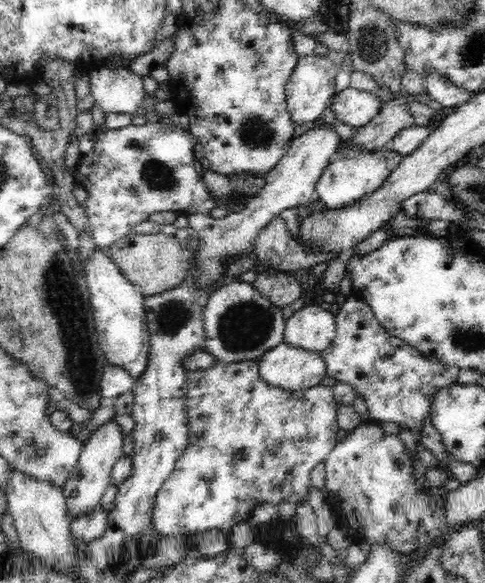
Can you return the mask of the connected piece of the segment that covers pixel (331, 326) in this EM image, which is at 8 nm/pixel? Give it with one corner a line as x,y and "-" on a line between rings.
318,302
299,304
287,312
284,341
292,347
322,353
335,338
336,316
322,309

